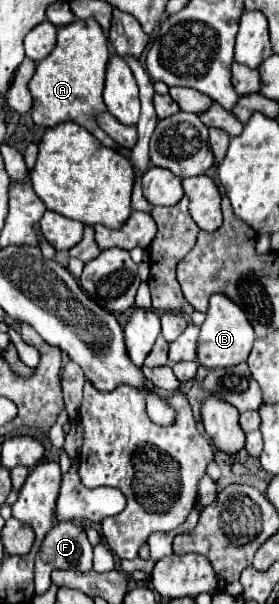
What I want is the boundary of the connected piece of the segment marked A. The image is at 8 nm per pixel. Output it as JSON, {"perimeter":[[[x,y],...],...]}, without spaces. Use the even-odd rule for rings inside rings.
{"perimeter":[[[76,19],[66,27],[60,27],[54,51],[36,65],[36,73],[28,85],[34,97],[32,121],[40,127],[54,127],[62,121],[74,121],[92,131],[96,137],[102,135],[94,117],[106,111],[106,105],[102,101],[102,89],[108,59],[108,39],[94,19]]]}

